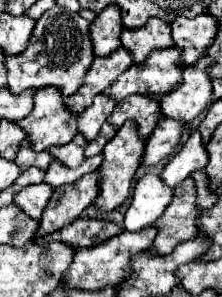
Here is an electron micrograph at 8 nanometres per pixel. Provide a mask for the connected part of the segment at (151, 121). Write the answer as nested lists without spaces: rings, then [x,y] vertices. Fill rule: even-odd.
[[[141,95],[127,97],[125,101],[119,101],[115,105],[109,123],[121,127],[127,119],[133,119],[139,125],[139,135],[147,139],[161,119],[161,105],[153,97],[141,97]]]

